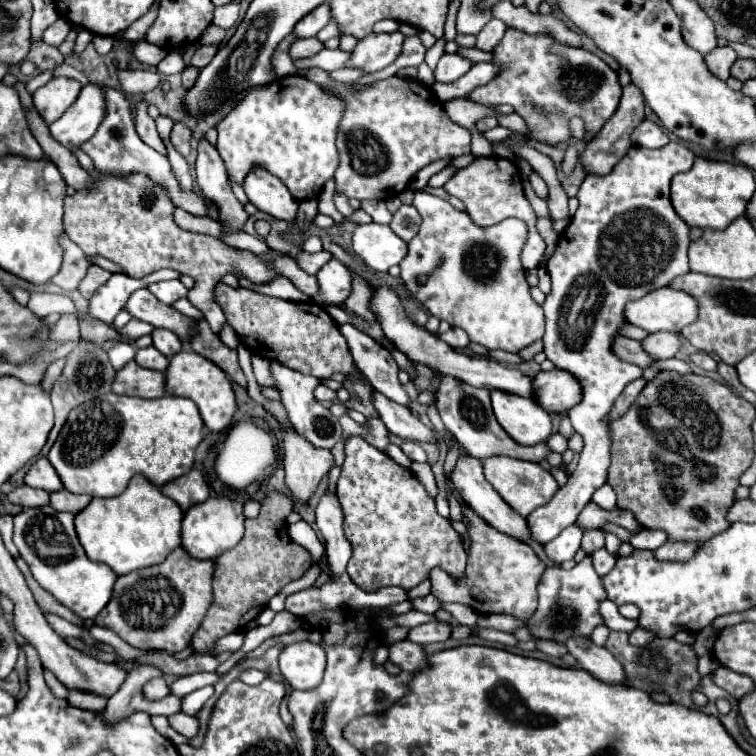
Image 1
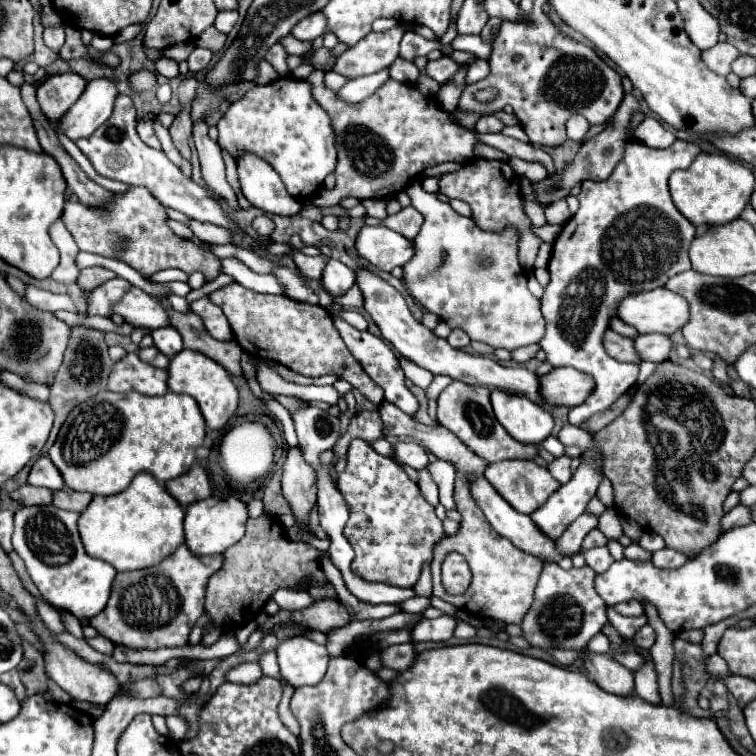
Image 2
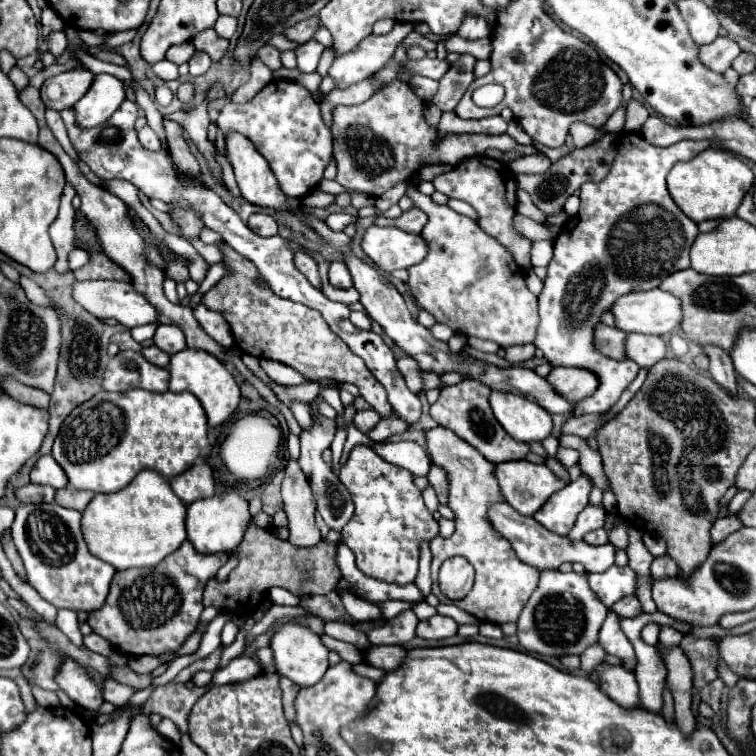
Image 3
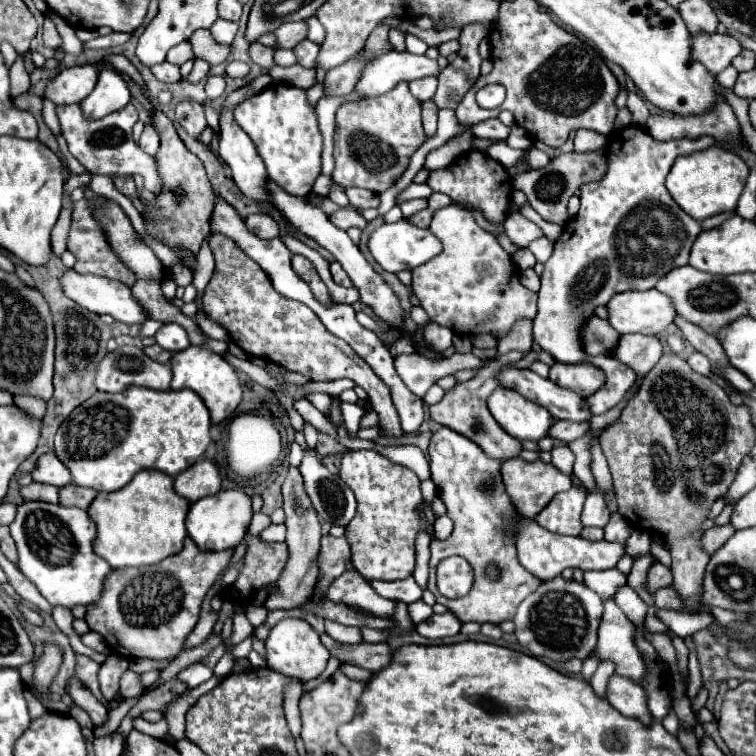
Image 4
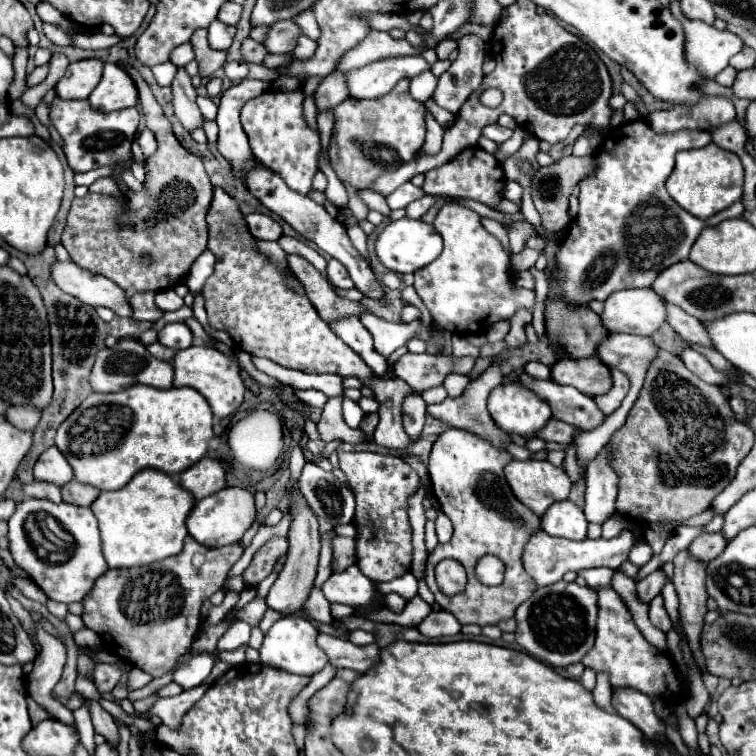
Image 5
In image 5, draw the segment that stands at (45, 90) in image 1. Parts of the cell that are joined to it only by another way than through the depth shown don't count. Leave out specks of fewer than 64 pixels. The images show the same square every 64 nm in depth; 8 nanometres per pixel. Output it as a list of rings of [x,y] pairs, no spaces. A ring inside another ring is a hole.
[[[80,60],[68,66],[68,72],[54,86],[62,100],[86,100],[102,78],[100,60]]]

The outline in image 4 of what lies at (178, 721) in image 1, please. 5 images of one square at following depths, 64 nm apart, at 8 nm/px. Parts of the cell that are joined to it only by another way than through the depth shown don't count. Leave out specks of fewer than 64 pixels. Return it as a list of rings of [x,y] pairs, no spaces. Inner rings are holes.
[[[136,718],[136,720],[134,720],[134,726],[136,726],[138,730],[142,730],[144,734],[152,734],[152,736],[158,736],[158,738],[166,738],[166,736],[170,736],[168,720],[166,720],[166,718],[162,718],[162,720],[156,722],[156,724],[150,724],[150,722],[142,720],[142,718]]]

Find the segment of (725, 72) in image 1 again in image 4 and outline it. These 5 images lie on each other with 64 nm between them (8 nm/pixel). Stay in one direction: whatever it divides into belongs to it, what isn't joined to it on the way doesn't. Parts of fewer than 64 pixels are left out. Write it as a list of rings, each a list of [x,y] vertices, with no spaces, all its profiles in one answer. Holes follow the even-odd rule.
[[[700,34],[694,36],[694,46],[692,46],[692,56],[702,62],[712,74],[720,74],[724,68],[730,66],[734,56],[742,52],[742,46],[736,38],[728,34]]]

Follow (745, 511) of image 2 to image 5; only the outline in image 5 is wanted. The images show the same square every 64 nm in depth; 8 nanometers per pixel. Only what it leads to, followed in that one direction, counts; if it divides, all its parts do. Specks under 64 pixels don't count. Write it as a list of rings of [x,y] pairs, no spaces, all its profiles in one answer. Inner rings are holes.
[[[714,532],[714,534],[702,534],[698,536],[688,548],[690,552],[702,560],[702,562],[710,562],[714,556],[718,556],[726,546],[726,538],[722,532]]]

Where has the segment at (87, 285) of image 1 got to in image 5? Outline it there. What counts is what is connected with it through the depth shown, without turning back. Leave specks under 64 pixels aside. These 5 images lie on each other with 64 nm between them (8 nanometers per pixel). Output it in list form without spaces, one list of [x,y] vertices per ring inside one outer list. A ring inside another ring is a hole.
[[[120,62],[120,66],[132,76],[140,92],[146,126],[158,140],[156,154],[146,160],[146,190],[130,192],[130,210],[124,210],[124,204],[112,196],[88,192],[84,198],[74,198],[66,228],[62,232],[62,246],[70,252],[74,264],[120,284],[120,288],[124,288],[126,296],[130,298],[134,292],[158,292],[184,280],[192,262],[206,250],[206,214],[212,204],[214,186],[202,166],[202,160],[190,154],[176,140],[172,126],[162,112],[162,106],[156,102],[140,72],[128,62]],[[152,192],[156,192],[156,198]],[[144,254],[154,258],[152,264],[138,262],[138,258]]]

